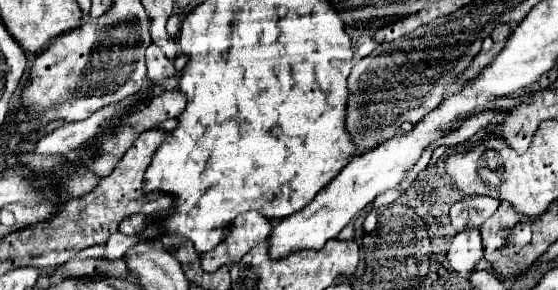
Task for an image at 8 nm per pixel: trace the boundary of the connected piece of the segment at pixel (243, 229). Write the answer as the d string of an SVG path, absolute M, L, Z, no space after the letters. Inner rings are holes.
M258 212L240 214L230 228L230 234L210 252L202 254L202 270L214 272L222 266L232 266L242 260L242 256L256 244L268 240L272 232L270 222Z

